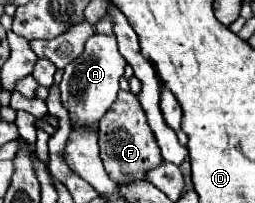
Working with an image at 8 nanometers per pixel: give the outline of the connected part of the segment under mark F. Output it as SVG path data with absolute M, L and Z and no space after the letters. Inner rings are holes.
M119 91L113 105L99 121L99 149L107 175L119 185L141 181L145 179L147 171L163 163L159 147L155 145L155 137L147 125L147 119L143 117L139 99L131 91Z

